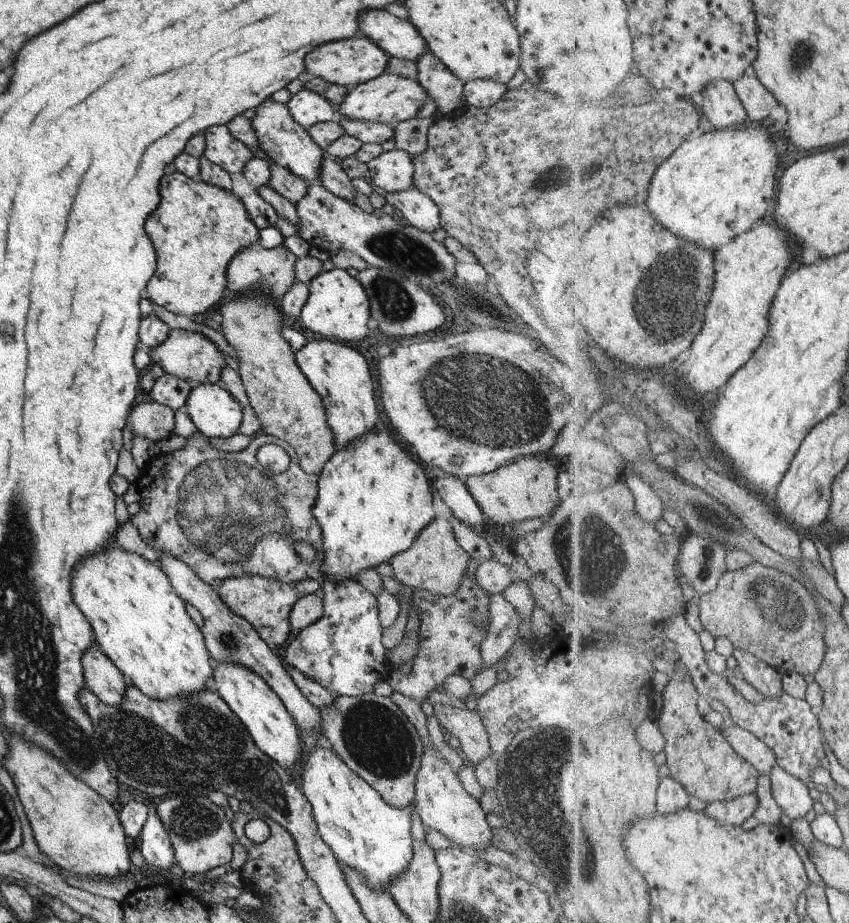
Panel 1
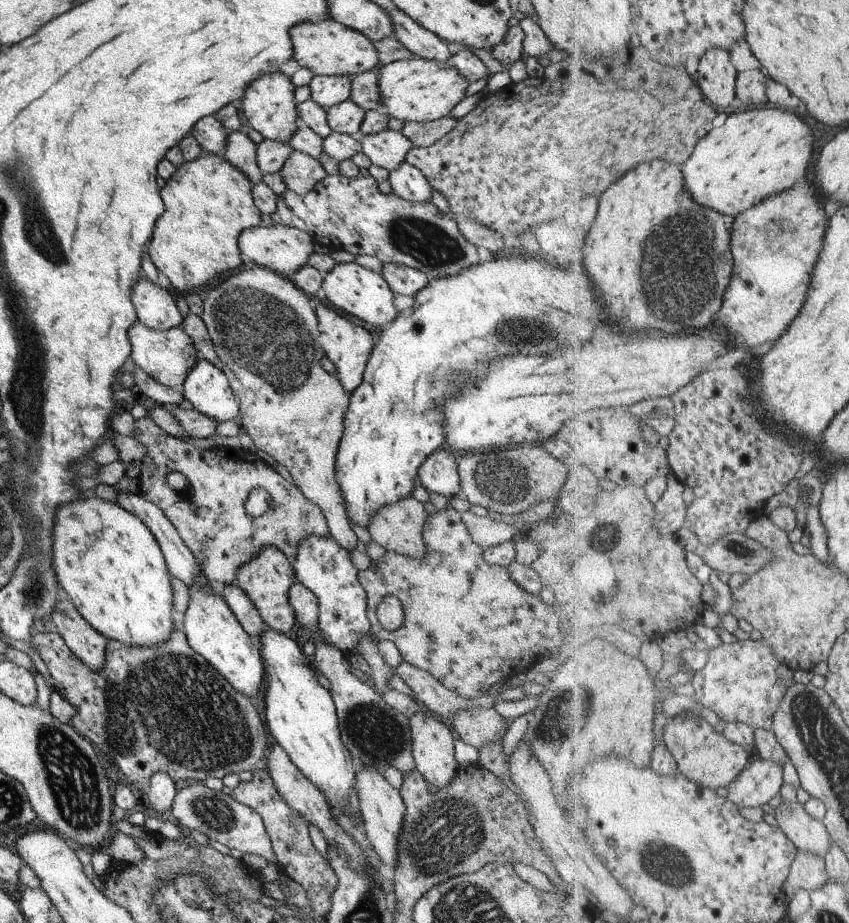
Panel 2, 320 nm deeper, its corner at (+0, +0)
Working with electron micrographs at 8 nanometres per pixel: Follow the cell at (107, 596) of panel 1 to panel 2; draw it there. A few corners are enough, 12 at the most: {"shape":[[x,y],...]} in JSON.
{"shape":[[55,509],[56,582],[106,640],[175,628],[170,574],[131,511]]}

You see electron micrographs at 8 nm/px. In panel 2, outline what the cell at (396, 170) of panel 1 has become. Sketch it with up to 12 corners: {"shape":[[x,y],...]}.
{"shape":[[388,127],[358,133],[370,164],[395,170],[412,147],[401,131]]}

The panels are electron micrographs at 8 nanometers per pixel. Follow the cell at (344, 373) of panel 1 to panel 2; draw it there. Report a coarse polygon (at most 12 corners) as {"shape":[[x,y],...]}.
{"shape":[[317,302],[318,340],[350,394],[373,348],[359,324]]}

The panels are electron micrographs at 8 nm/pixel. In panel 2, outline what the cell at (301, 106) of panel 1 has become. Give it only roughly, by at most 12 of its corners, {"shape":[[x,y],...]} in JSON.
{"shape":[[313,75],[309,98],[326,109],[350,98],[351,75]]}

